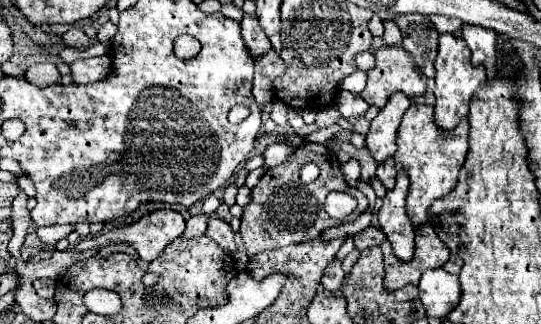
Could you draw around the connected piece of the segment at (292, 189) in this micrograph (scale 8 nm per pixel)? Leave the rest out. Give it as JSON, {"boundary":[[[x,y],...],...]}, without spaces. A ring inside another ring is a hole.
{"boundary":[[[298,148],[284,164],[266,170],[264,176],[260,178],[260,182],[256,184],[256,188],[252,190],[252,200],[244,208],[242,226],[240,226],[240,234],[246,244],[248,256],[254,256],[258,252],[272,250],[272,248],[282,248],[288,244],[310,242],[316,236],[320,236],[326,228],[338,226],[342,222],[352,222],[366,210],[366,206],[368,206],[366,196],[346,184],[342,172],[340,172],[340,162],[328,148],[326,148],[326,162],[320,162],[320,176],[312,184],[302,184],[298,172],[308,160],[310,160],[308,156],[302,156],[302,148]],[[332,190],[346,192],[358,200],[356,210],[344,220],[330,218],[324,210],[324,200]]]}

